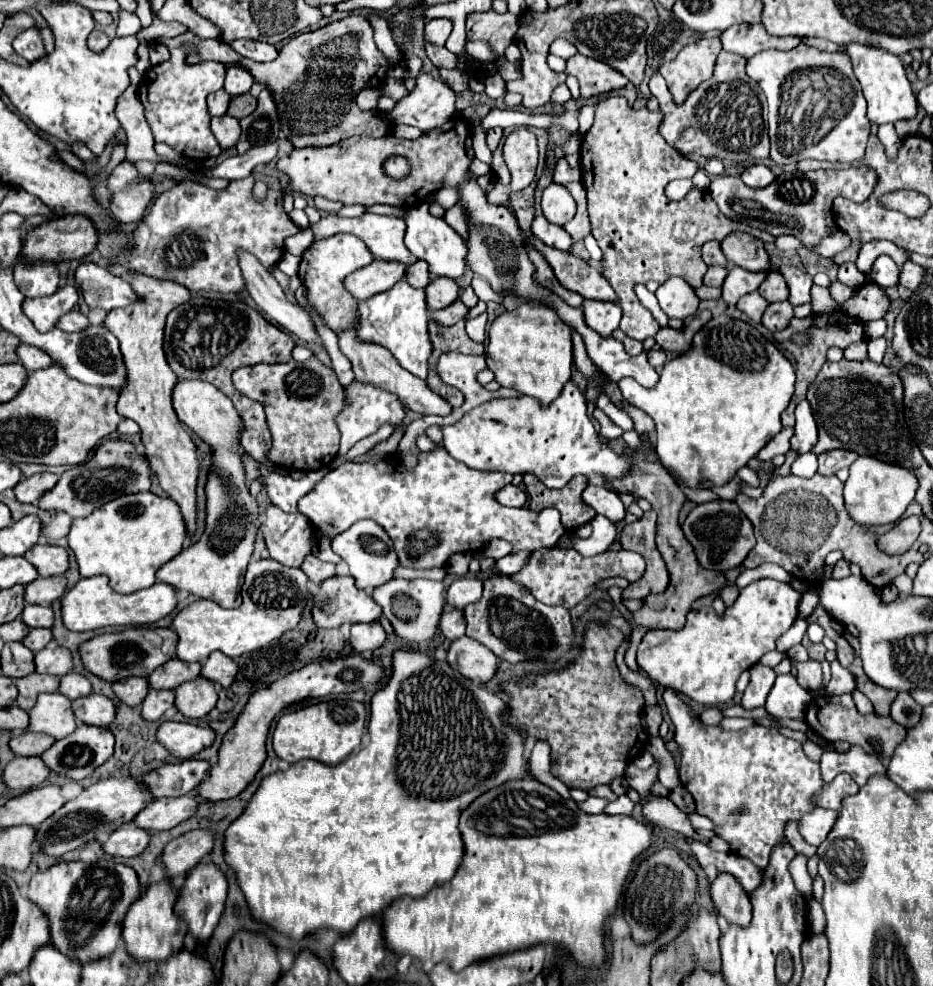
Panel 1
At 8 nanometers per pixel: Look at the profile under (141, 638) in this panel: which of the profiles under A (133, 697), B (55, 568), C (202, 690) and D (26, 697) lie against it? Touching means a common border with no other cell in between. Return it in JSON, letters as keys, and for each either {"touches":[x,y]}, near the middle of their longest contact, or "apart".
{"A":{"touches":[130,676]},"B":"apart","C":"apart","D":"apart"}

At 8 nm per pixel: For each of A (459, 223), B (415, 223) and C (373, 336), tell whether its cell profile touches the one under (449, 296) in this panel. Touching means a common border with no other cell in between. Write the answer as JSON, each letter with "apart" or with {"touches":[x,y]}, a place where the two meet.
{"A":"apart","B":{"touches":[445,277]},"C":{"touches":[426,301]}}

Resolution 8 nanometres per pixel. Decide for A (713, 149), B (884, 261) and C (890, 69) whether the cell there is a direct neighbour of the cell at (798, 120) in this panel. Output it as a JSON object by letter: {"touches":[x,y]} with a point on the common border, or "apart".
{"A":{"touches":[755,81]},"B":"apart","C":{"touches":[860,87]}}

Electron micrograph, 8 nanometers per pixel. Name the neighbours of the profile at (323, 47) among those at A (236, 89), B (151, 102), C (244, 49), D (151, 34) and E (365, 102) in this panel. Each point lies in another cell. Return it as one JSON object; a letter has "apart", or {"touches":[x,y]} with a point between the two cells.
{"A":{"touches":[247,69]},"B":{"touches":[214,60]},"C":{"touches":[249,58]},"D":{"touches":[173,36]},"E":{"touches":[358,93]}}

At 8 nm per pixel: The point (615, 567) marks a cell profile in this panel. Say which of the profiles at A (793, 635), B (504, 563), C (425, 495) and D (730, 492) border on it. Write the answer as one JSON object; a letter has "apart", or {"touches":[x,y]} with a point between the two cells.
{"A":"apart","B":{"touches":[522,565]},"C":{"touches":[544,547]},"D":"apart"}

